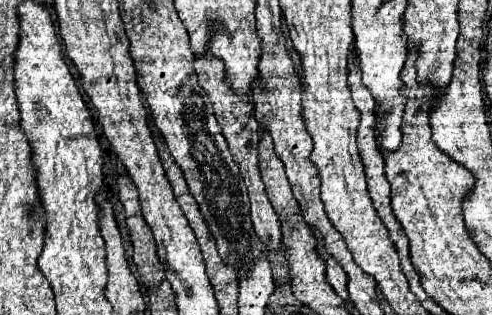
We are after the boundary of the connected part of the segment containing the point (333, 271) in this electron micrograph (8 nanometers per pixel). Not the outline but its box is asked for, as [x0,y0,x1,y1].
[327,258,347,296]

